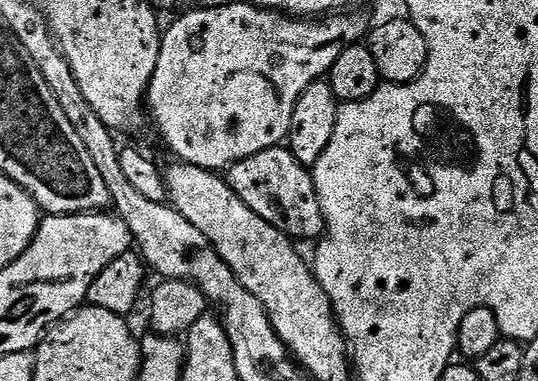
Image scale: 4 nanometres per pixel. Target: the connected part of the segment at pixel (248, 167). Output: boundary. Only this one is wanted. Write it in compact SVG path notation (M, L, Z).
M287 146L271 147L262 153L254 153L254 157L238 161L227 168L226 178L230 189L234 189L234 193L238 193L238 197L246 201L262 221L273 223L289 239L316 241L323 236L326 230L324 210L318 201L311 170L301 165Z

